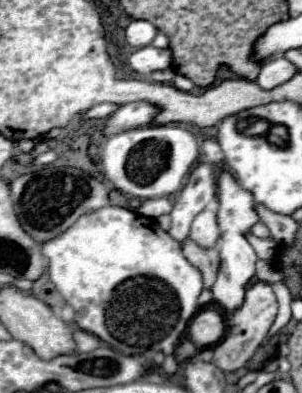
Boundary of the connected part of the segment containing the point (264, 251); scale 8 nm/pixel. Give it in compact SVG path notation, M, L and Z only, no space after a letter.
M246 235L246 239L248 239L248 243L256 249L256 254L259 259L269 260L274 258L278 244L272 241L270 237L268 237L268 239L258 239L258 237L254 237L254 235Z

